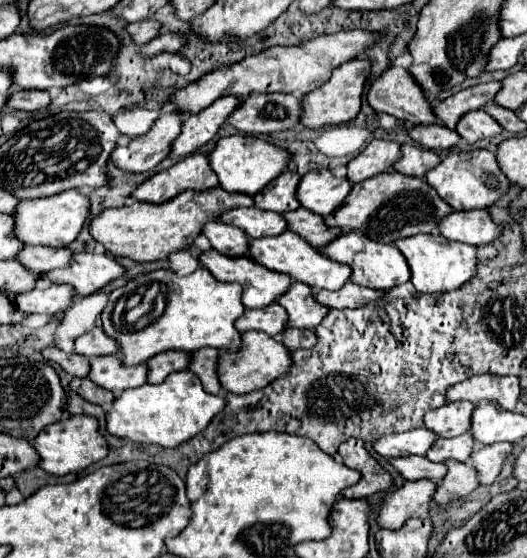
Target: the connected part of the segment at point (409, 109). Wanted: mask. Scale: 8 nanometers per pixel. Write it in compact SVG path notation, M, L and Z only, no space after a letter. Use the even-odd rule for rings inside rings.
M391 66L371 84L369 104L377 112L387 112L411 124L441 124L433 114L433 104L409 70Z

